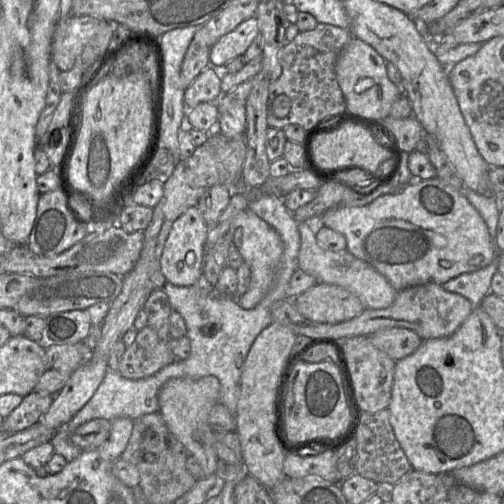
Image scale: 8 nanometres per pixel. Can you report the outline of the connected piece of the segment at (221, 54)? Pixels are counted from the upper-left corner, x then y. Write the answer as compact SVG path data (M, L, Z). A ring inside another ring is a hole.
M255 17L240 23L233 31L221 37L210 49L209 61L213 68L224 68L226 64L243 56L259 34Z

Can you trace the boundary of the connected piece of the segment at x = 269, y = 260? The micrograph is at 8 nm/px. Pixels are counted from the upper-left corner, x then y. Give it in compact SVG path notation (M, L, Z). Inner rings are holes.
M250 209L235 216L228 230L230 245L236 248L251 270L251 283L247 292L237 301L243 309L254 309L271 288L281 261L283 243L277 231Z

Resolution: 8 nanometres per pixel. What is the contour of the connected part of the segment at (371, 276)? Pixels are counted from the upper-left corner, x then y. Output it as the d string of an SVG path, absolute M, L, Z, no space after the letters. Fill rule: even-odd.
M298 222L300 249L298 252L298 269L315 277L318 283L340 286L362 301L366 309L385 309L394 301L397 291L388 280L367 262L358 259L348 250L329 251L321 248L316 239L317 223Z

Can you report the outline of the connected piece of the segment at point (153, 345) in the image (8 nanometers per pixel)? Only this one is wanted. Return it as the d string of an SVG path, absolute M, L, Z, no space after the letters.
M150 327L138 331L134 342L126 347L118 373L127 379L149 377L175 361L170 341L159 338Z

